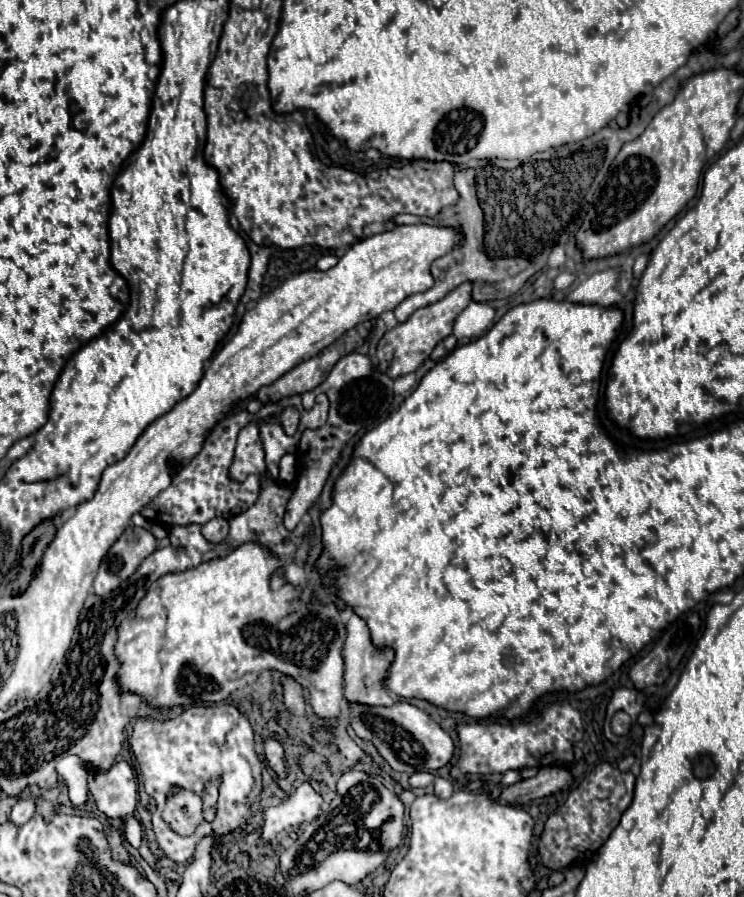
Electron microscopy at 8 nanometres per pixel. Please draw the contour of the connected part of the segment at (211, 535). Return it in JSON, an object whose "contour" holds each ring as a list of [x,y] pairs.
{"contour":[[[215,518],[209,520],[207,524],[203,524],[203,536],[211,542],[211,544],[221,544],[225,542],[229,532],[229,522],[225,518]]]}

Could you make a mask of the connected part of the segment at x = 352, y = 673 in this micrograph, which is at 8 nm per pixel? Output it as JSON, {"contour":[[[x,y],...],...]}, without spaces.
{"contour":[[[351,616],[347,624],[347,640],[343,646],[343,662],[345,662],[345,700],[347,702],[357,702],[365,706],[391,706],[393,698],[391,694],[383,688],[383,678],[387,676],[387,668],[393,660],[391,650],[379,650],[373,646],[369,638],[369,628],[359,616]]]}

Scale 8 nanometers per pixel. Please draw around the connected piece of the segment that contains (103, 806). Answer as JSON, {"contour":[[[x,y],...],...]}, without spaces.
{"contour":[[[119,760],[107,772],[89,774],[89,790],[97,802],[99,812],[111,820],[123,820],[127,842],[133,848],[139,848],[143,830],[141,822],[135,818],[137,782],[133,768],[125,760]]]}

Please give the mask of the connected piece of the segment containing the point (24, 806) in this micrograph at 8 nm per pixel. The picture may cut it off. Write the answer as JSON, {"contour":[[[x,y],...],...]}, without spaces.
{"contour":[[[19,800],[9,814],[9,822],[15,826],[23,826],[31,816],[35,814],[35,804],[33,800]]]}

